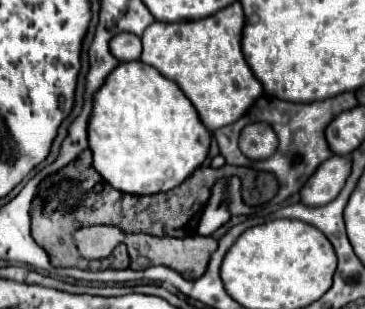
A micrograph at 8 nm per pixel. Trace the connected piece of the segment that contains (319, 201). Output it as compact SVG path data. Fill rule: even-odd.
M331 155L303 185L301 203L309 207L321 207L325 203L331 203L341 193L341 187L345 185L349 171L349 155Z

